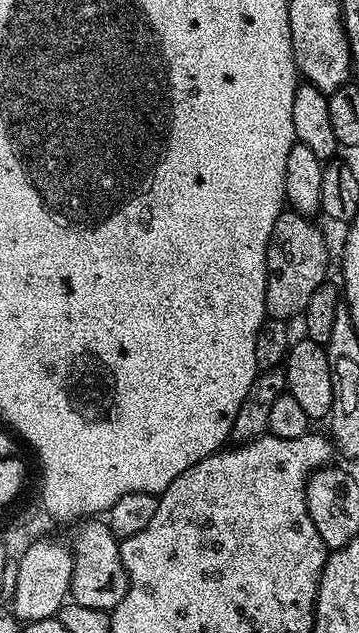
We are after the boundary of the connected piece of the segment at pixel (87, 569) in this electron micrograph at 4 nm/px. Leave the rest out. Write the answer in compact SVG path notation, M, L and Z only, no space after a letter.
M88 519L70 541L72 551L71 600L82 607L98 607L109 611L115 609L128 590L128 576L122 567L120 541L104 519Z

